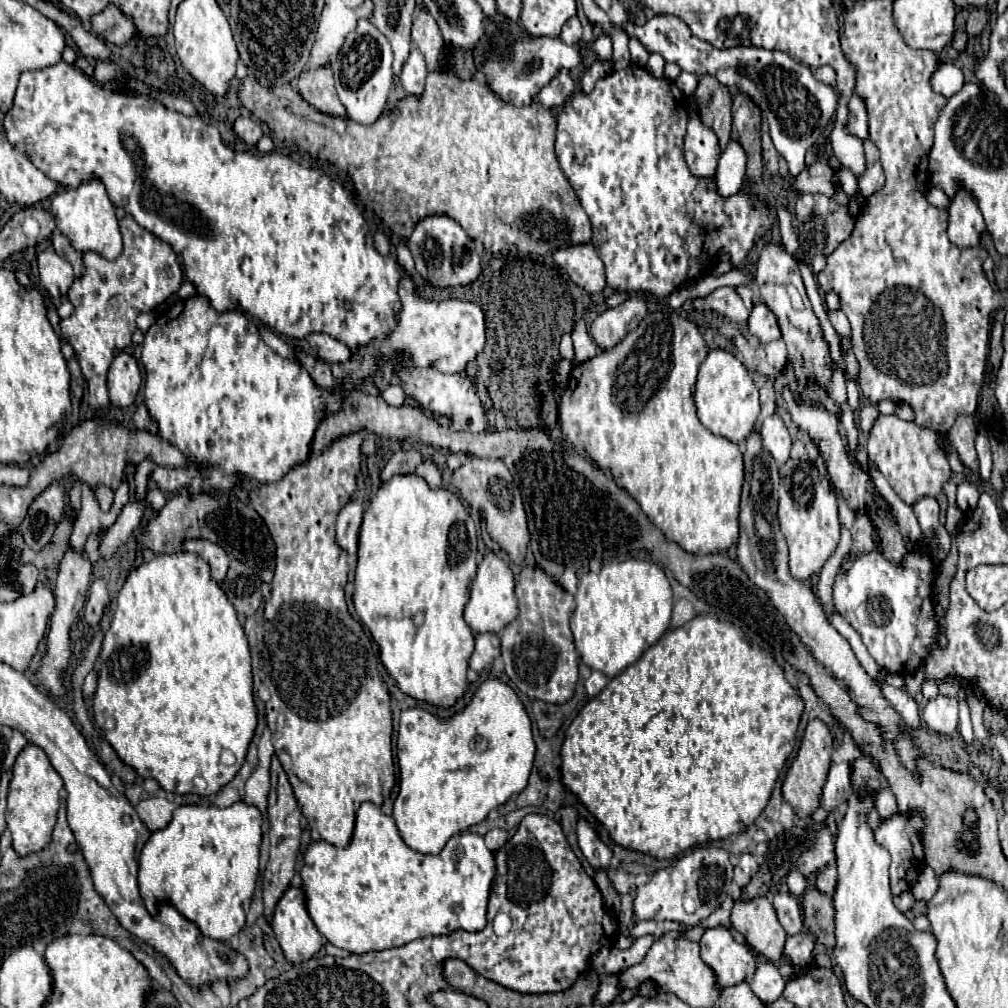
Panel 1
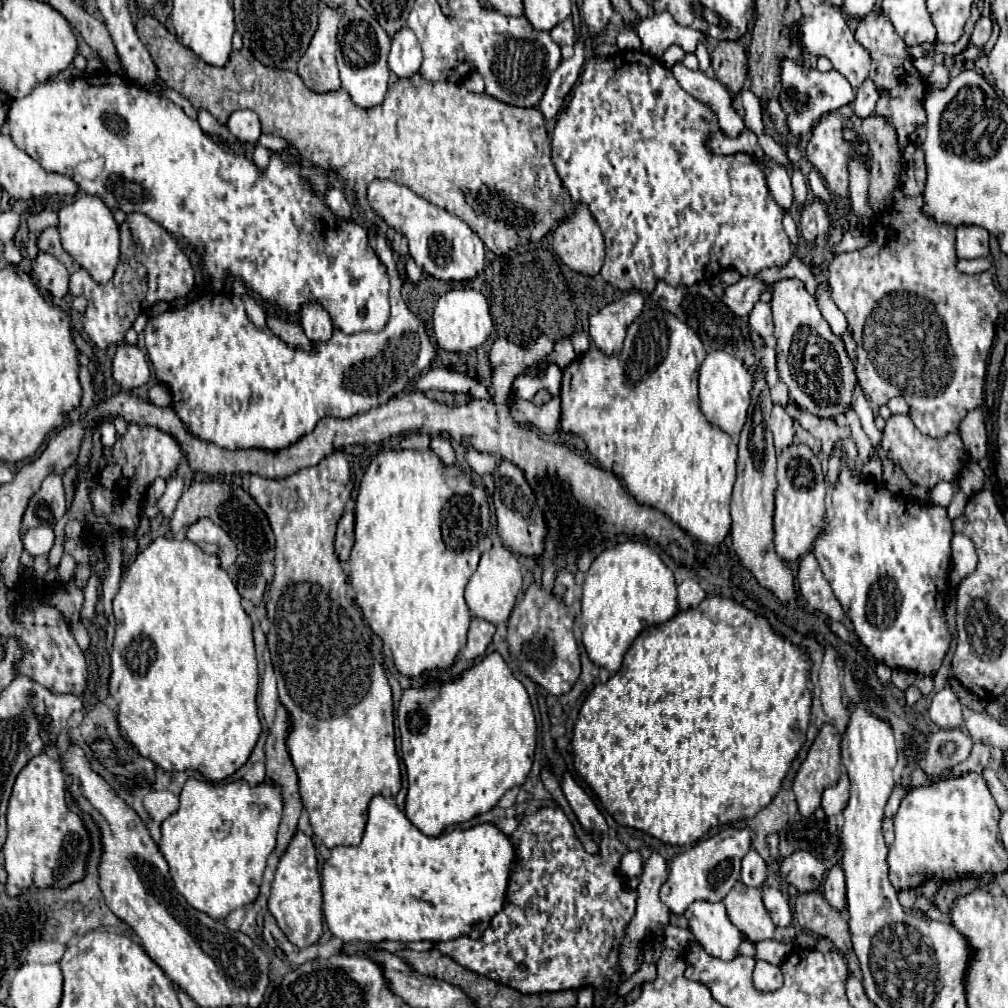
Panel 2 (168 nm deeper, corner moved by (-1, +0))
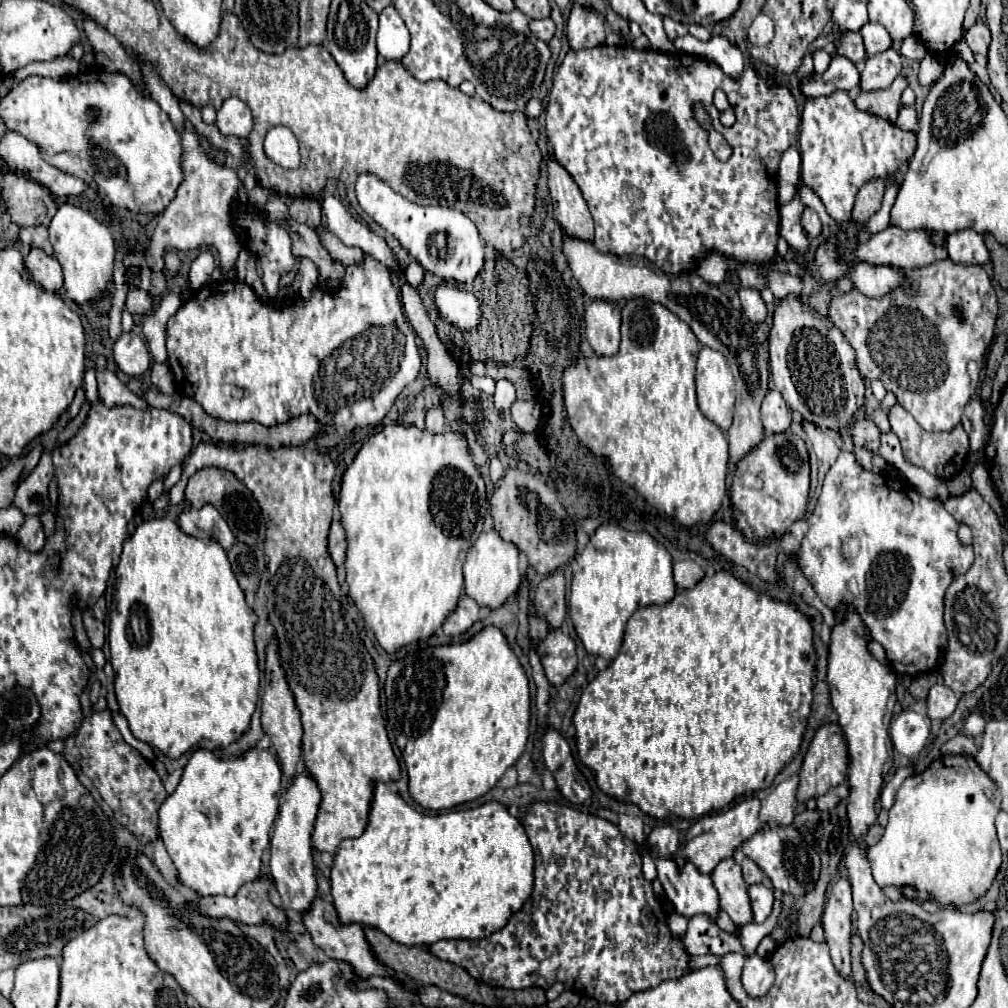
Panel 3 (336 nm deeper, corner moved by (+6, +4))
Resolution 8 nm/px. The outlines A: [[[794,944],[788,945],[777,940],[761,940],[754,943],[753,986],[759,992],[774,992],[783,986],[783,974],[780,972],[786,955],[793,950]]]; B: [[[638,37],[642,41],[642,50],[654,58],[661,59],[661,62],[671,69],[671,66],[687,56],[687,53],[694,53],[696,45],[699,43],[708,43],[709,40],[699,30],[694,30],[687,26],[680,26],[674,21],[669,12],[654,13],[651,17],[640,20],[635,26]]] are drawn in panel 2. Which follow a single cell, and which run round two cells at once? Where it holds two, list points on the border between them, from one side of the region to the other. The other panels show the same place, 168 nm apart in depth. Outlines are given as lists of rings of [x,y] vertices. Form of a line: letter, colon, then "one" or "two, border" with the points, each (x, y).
A: two, border (754, 962), (762, 959), (778, 966)
B: two, border (687, 52), (681, 46), (672, 44), (663, 52), (661, 58)

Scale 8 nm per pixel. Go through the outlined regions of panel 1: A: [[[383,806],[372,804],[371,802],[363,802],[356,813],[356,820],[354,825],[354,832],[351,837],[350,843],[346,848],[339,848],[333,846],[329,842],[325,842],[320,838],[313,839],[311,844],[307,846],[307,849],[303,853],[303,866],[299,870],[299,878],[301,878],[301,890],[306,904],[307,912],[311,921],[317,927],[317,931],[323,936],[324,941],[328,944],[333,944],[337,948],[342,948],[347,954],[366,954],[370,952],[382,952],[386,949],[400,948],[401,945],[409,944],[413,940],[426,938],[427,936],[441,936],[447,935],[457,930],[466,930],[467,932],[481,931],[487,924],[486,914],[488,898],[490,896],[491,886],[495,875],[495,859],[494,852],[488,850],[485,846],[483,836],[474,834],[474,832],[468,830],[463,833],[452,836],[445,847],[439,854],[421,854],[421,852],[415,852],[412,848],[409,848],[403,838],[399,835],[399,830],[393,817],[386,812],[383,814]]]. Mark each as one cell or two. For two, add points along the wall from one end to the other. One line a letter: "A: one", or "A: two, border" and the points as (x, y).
A: one

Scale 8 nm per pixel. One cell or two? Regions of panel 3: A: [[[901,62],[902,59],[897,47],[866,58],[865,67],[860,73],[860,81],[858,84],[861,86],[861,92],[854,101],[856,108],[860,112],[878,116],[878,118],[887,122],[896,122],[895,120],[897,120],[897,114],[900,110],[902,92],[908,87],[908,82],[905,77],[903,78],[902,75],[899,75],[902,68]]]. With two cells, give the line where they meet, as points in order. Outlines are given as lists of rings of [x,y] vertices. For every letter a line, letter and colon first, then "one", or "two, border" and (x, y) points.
A: two, border (899, 75), (884, 88), (861, 91)

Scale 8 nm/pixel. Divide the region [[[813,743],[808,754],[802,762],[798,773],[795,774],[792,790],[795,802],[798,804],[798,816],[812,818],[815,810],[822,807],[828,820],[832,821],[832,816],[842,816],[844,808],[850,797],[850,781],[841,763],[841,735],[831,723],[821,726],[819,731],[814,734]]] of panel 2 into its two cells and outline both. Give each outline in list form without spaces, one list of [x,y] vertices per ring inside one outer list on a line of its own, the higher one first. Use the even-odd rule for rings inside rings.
[[[831,723],[821,726],[819,731],[814,734],[813,743],[808,754],[802,762],[798,773],[795,774],[792,790],[795,802],[798,804],[798,816],[812,818],[815,810],[821,807],[821,798],[825,788],[835,786],[840,776],[844,773],[844,767],[841,763],[841,735]]]
[[[844,772],[835,786],[825,788],[821,798],[821,807],[824,809],[828,820],[834,820],[832,816],[836,816],[836,814],[838,817],[842,816],[850,797],[850,787],[848,775]]]

